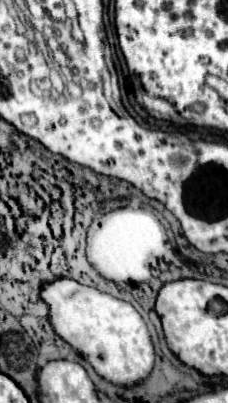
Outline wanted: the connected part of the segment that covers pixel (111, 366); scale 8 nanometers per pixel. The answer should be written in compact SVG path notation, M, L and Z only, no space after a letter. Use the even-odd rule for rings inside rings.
M56 278L40 286L40 298L50 308L54 332L66 340L104 380L120 386L134 386L154 366L154 346L148 328L136 308L124 300L88 288L70 278Z

